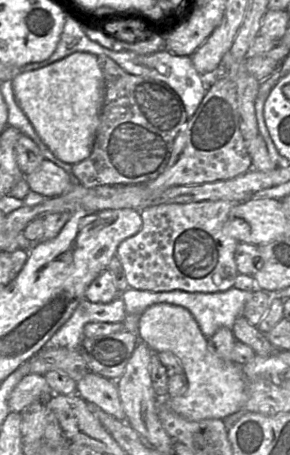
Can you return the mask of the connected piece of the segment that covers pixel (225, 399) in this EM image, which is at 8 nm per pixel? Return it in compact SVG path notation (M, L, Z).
M169 303L151 305L140 317L137 336L153 352L173 353L184 369L188 381L186 393L166 397L174 412L189 421L223 420L243 408L247 401L247 385L242 366L225 361L210 351L207 338L189 310Z

